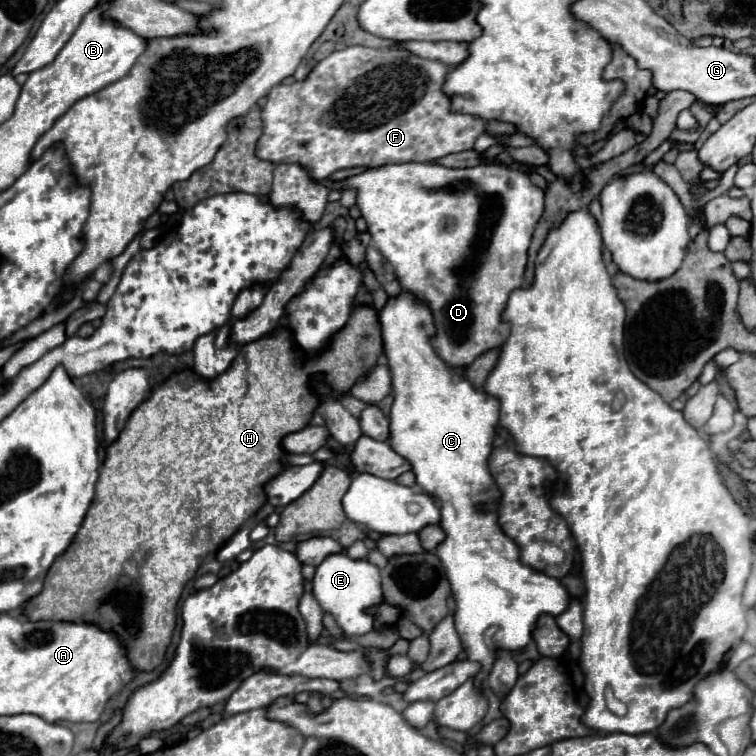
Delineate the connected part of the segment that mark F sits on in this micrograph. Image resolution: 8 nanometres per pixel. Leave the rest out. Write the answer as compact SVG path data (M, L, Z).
M406 41L394 43L394 47L402 47L404 51L392 47L344 47L330 53L326 59L318 61L304 81L294 81L288 85L282 83L274 87L262 109L262 137L258 139L256 157L266 159L270 163L298 163L306 169L306 173L312 179L322 181L330 177L334 171L350 167L380 167L386 163L436 161L444 155L472 149L474 141L484 131L498 135L512 135L516 131L508 123L488 121L486 127L486 123L478 117L450 111L450 99L442 93L442 83L448 73L448 67L456 67L468 57L466 43Z

